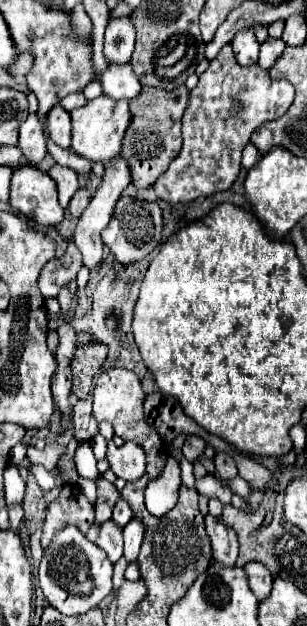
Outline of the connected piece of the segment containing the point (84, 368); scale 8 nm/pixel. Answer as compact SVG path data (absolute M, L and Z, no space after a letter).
M90 342L86 348L78 348L72 360L72 394L80 400L88 398L94 376L100 372L106 360L108 348L100 342Z

